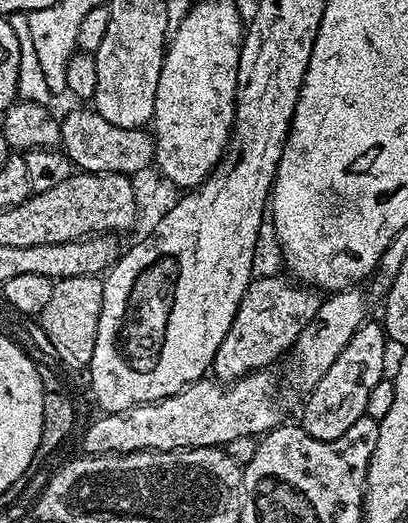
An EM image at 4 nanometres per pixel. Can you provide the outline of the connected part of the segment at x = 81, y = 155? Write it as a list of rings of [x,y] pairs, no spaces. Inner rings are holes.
[[[76,106],[60,120],[62,151],[82,172],[122,172],[137,174],[153,167],[156,159],[156,142],[151,131],[144,128],[114,126],[102,114],[88,106]]]

